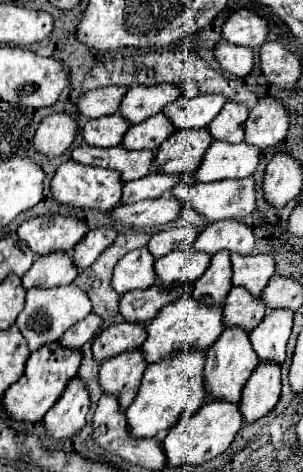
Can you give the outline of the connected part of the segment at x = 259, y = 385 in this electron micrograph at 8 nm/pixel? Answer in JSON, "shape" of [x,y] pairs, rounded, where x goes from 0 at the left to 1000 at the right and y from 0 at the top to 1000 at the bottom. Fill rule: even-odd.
{"shape":[[[855,767],[842,788],[815,805],[795,835],[795,873],[809,898],[828,898],[875,881],[914,856],[927,835],[927,771]]]}

